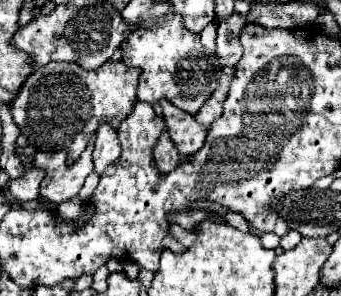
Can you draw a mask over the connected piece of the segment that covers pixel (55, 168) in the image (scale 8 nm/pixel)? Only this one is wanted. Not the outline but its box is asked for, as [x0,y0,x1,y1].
[33,134,95,204]

